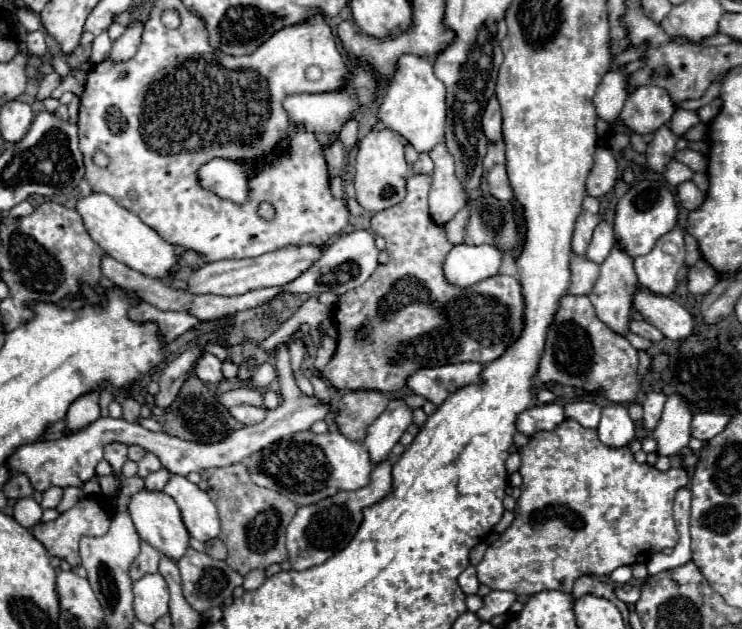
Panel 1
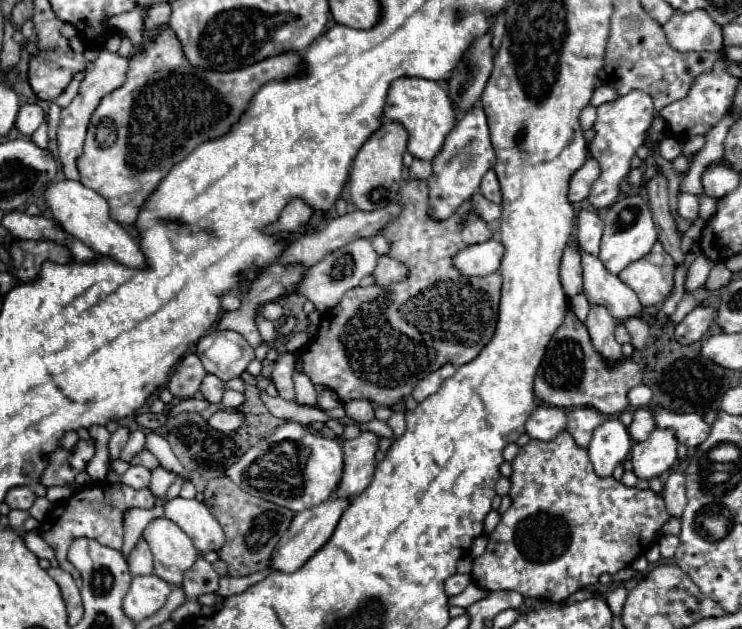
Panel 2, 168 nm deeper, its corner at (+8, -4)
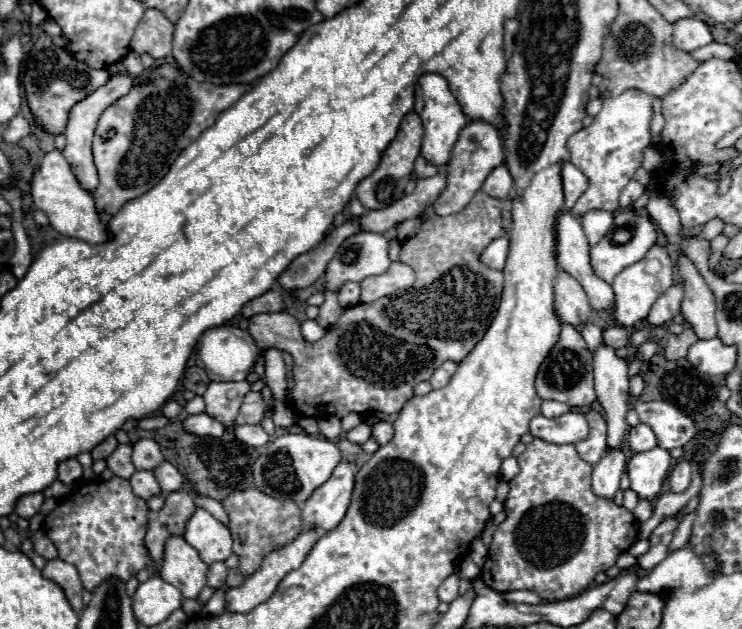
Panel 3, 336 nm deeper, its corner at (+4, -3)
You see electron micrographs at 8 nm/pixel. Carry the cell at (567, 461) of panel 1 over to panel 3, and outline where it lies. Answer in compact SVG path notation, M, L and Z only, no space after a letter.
M534 438L526 450L518 456L518 466L520 466L520 472L518 476L510 482L510 492L506 496L506 502L504 502L504 512L506 512L506 520L496 528L494 532L494 542L490 546L490 552L488 552L488 558L484 562L484 568L482 568L482 580L488 588L504 594L504 592L512 592L512 590L536 590L540 594L542 600L564 600L564 598L570 598L570 596L576 596L580 594L584 588L588 588L592 582L594 582L594 576L598 572L606 572L610 566L616 564L616 558L620 556L620 552L626 552L632 542L638 538L638 526L636 526L636 520L632 516L632 512L628 512L626 508L622 506L616 506L614 502L604 502L602 498L596 498L596 494L592 494L592 488L590 488L590 472L592 472L592 466L588 466L588 462L584 462L578 452L576 452L576 446L574 444L550 444L550 442L544 442L540 438Z

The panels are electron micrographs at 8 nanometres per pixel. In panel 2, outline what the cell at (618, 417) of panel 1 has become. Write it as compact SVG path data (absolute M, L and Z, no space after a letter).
M608 417L602 425L596 427L588 453L594 471L600 477L608 477L612 475L618 463L626 461L630 449L632 449L632 439L628 435L628 429L618 419Z

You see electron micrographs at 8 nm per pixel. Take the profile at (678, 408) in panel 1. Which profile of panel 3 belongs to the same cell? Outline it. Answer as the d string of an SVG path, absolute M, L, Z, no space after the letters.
M656 446L656 450L648 450L648 454L634 454L630 458L626 472L630 478L630 488L640 500L654 502L660 496L670 464L672 460L668 450L660 450L660 446Z

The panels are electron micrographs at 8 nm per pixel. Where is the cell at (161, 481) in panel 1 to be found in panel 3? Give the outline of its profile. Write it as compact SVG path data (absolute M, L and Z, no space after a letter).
M120 476L84 484L74 494L60 500L44 522L46 536L58 548L58 556L78 568L78 574L88 592L108 578L128 582L144 568L154 574L160 568L144 544L148 530L148 506L142 498L132 494L130 482Z

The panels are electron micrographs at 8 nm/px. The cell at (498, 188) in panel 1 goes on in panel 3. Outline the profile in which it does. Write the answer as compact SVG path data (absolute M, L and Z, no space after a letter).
M502 164L498 166L496 170L492 170L492 174L484 180L482 184L482 190L494 198L500 198L500 200L506 200L508 194L510 194L510 188L512 188L514 180L508 172L508 168Z

